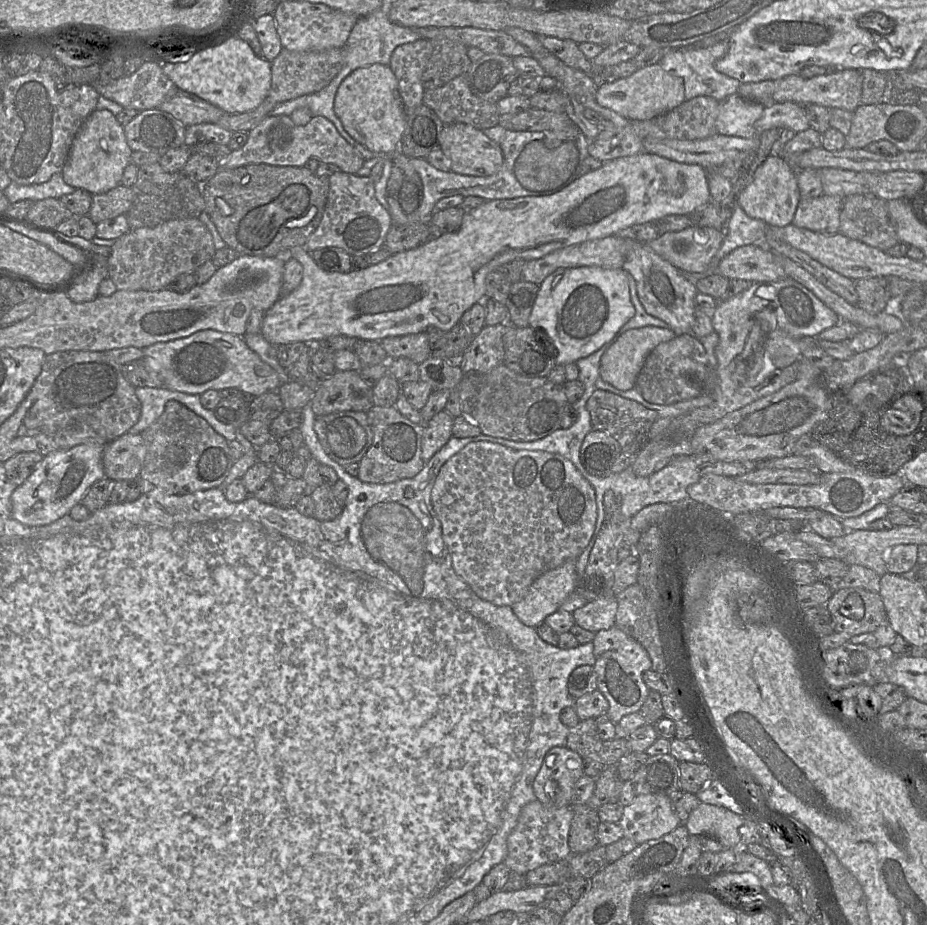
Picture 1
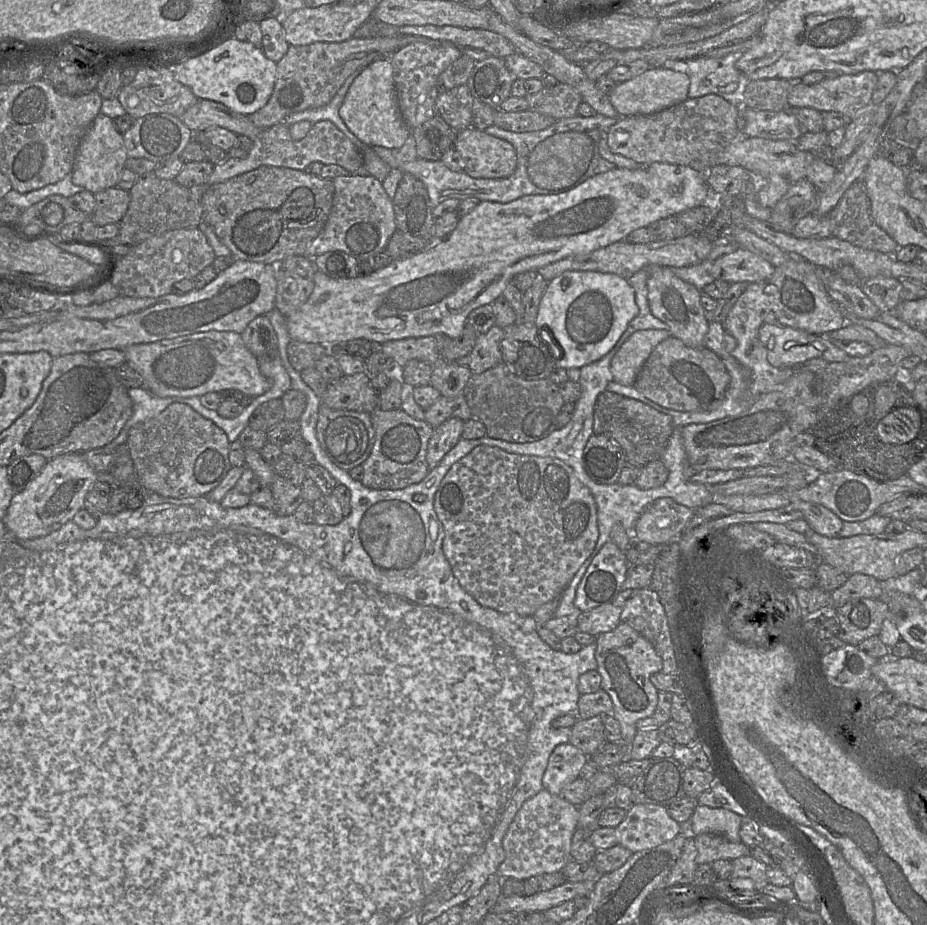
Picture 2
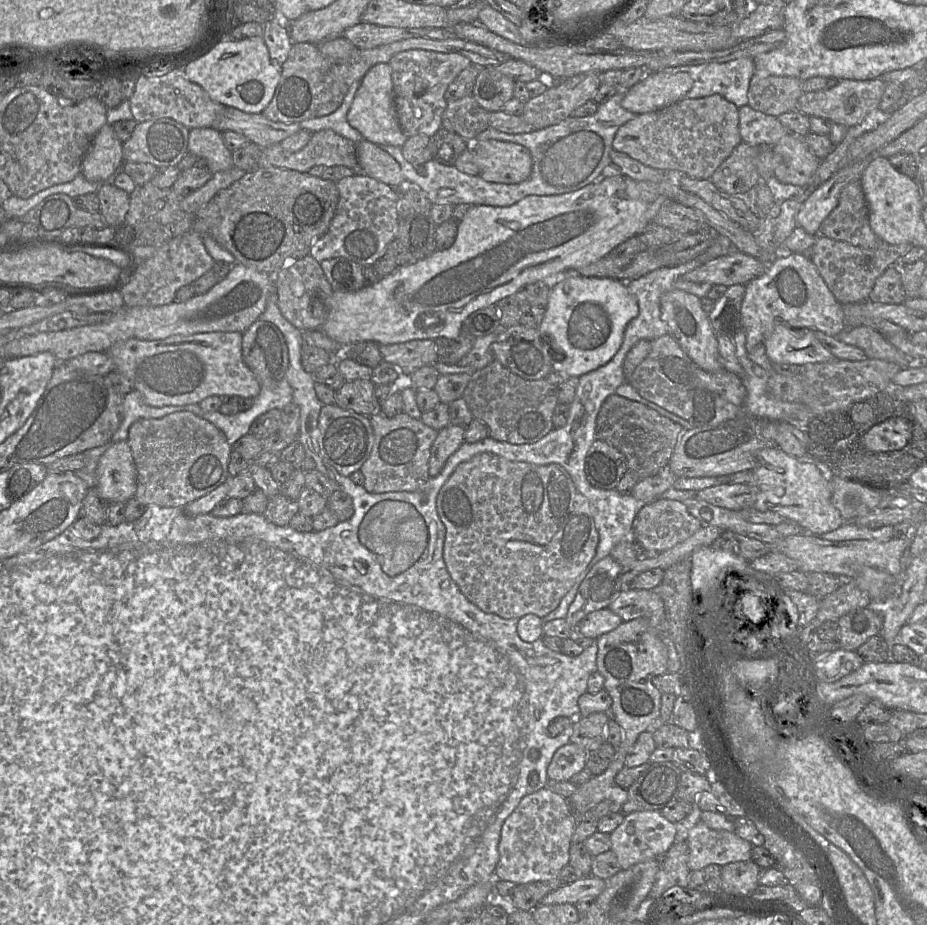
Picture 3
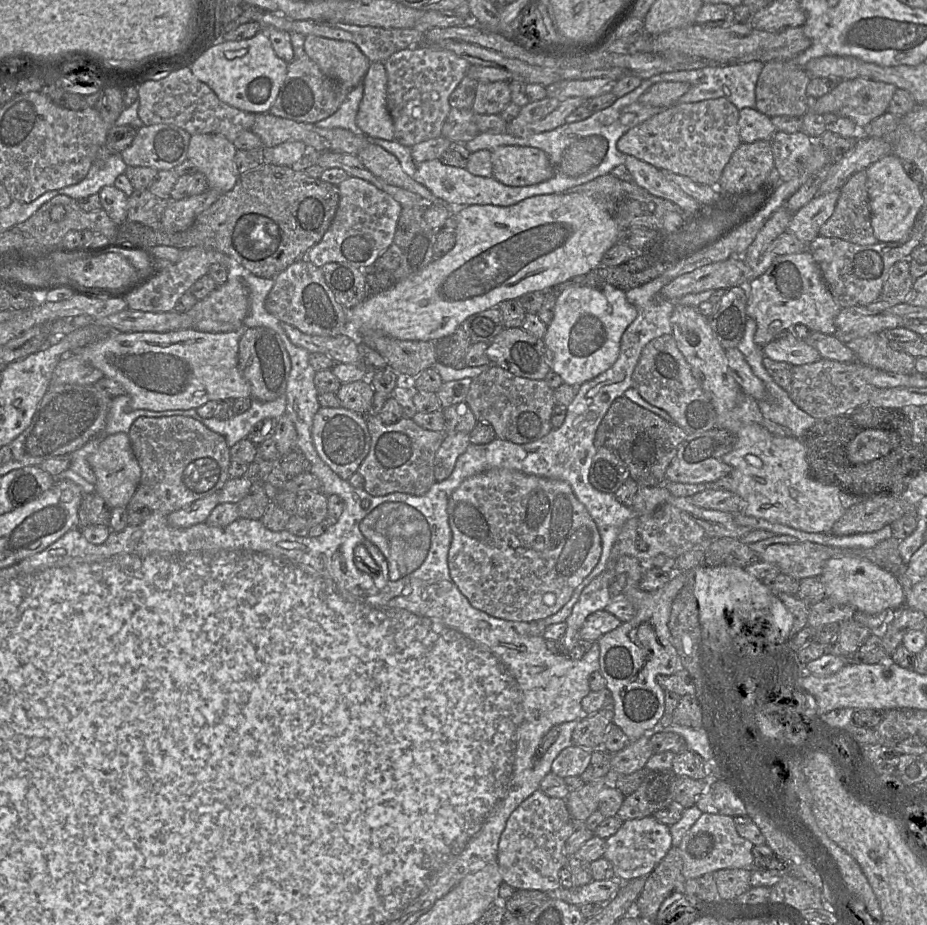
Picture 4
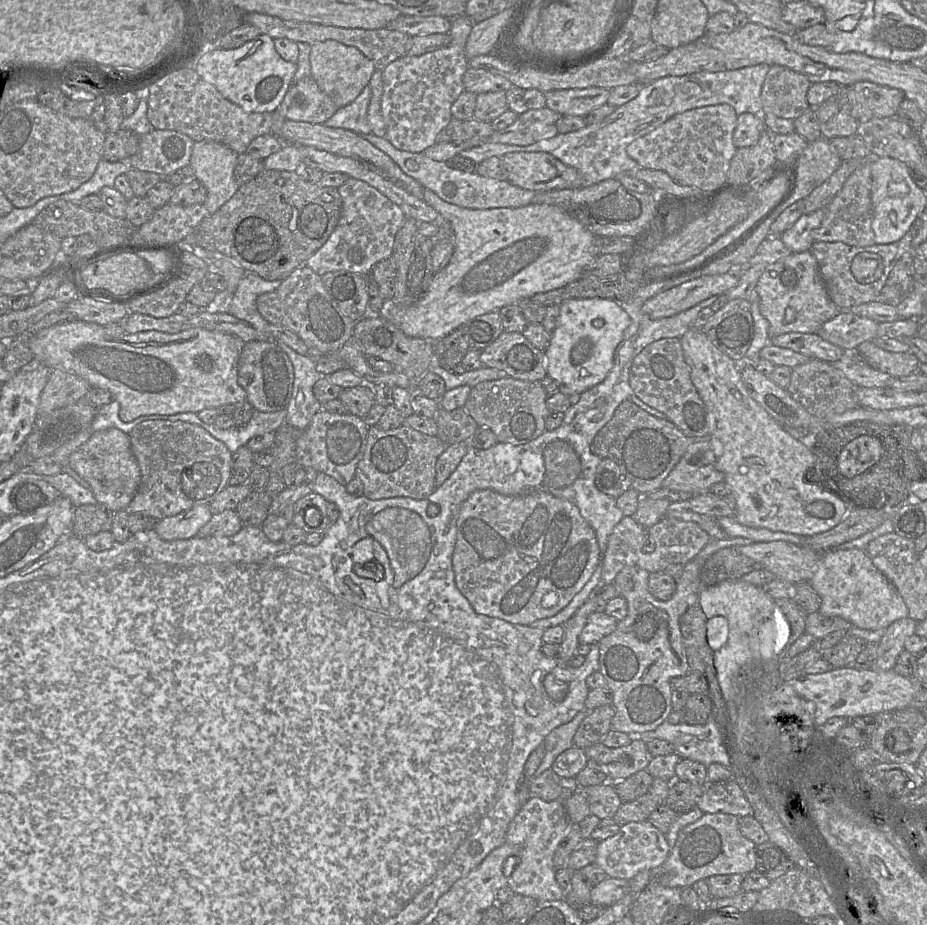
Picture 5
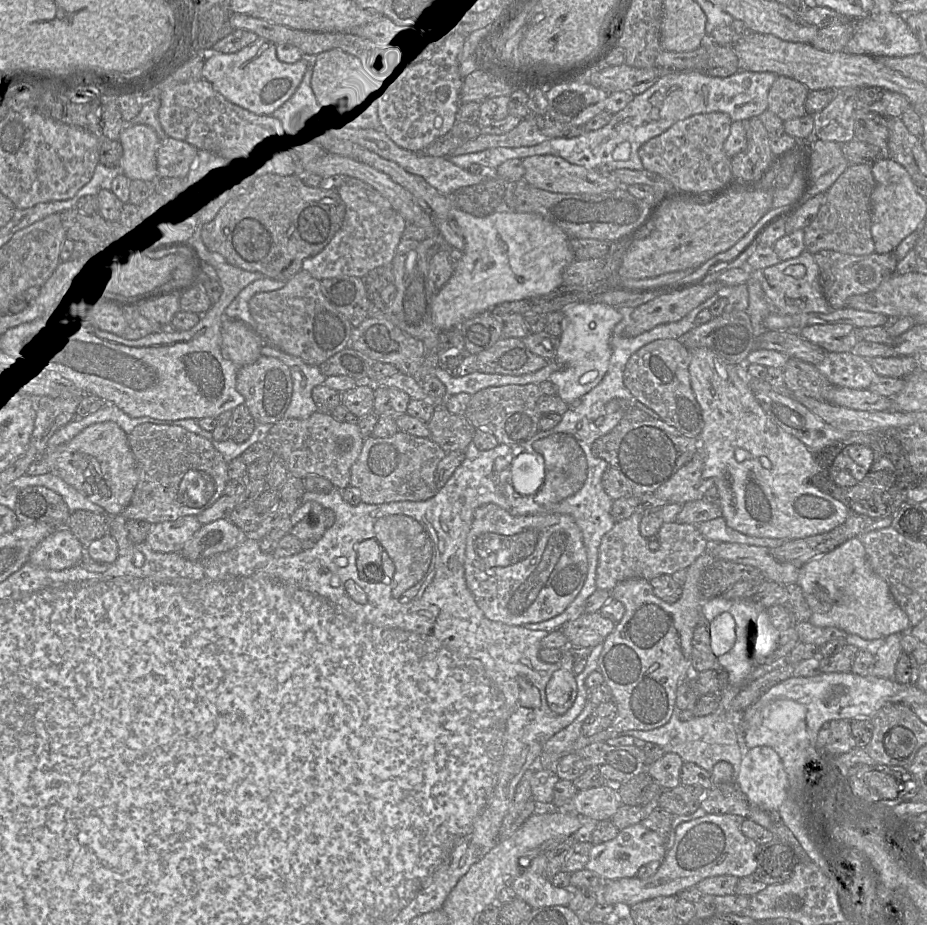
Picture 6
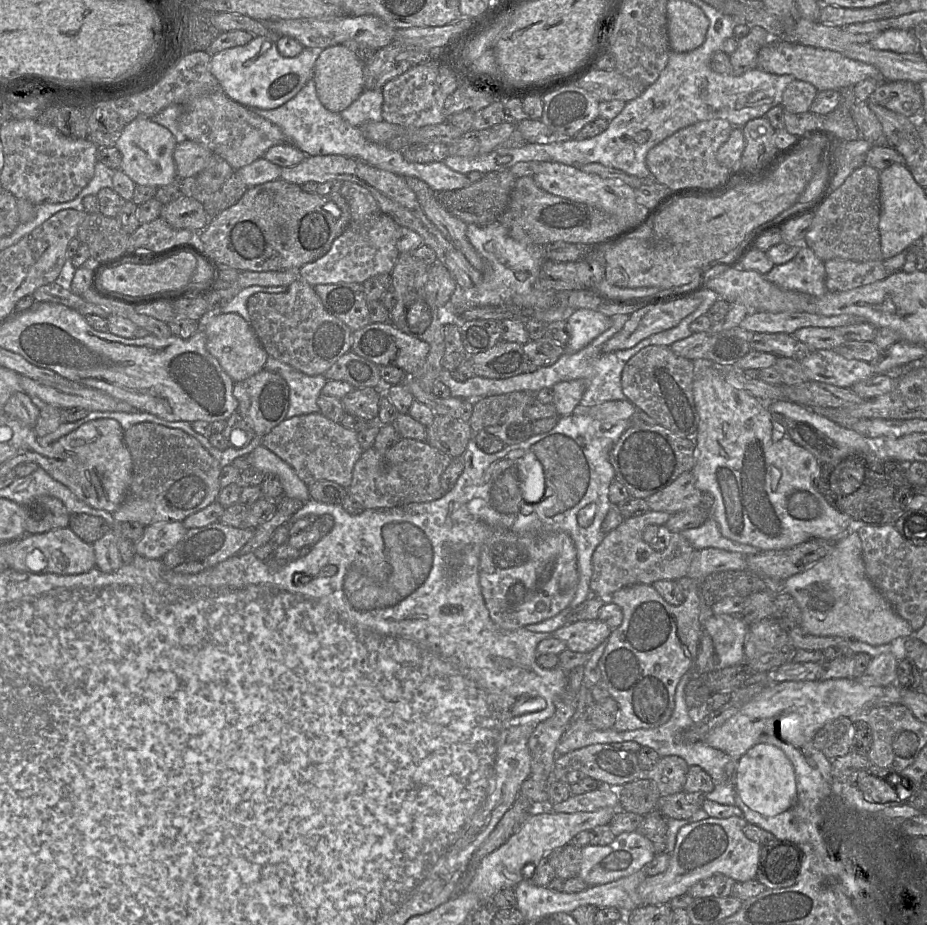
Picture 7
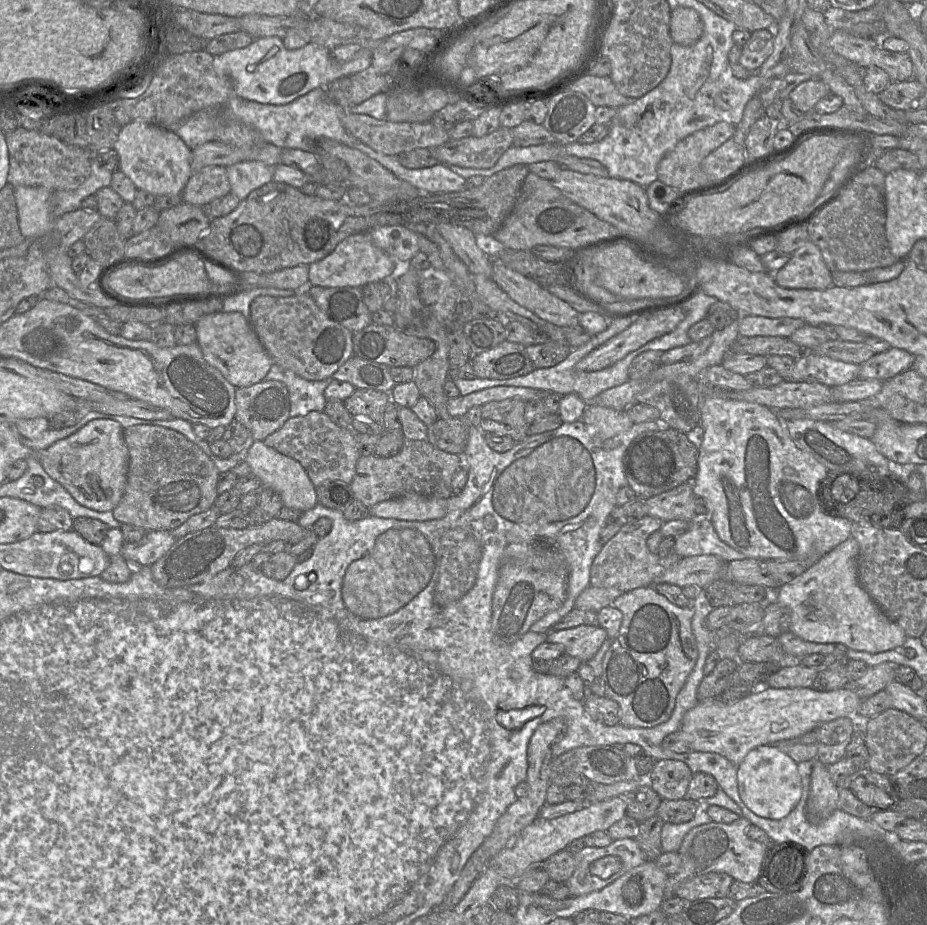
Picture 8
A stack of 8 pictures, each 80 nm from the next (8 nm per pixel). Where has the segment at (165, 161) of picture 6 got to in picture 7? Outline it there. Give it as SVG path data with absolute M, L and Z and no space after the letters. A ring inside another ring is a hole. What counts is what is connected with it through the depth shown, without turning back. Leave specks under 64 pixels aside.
M197 142L178 143L173 153L177 178L195 177L213 162L214 157L209 149Z

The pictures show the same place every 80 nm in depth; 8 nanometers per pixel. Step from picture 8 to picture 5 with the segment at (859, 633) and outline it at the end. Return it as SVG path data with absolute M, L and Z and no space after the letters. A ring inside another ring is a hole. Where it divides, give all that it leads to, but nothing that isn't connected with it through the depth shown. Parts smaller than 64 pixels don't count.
M831 549L818 557L815 571L808 581L821 598L819 612L824 616L841 617L866 630L885 630L894 621L908 617L908 608L895 586L873 564L865 550Z

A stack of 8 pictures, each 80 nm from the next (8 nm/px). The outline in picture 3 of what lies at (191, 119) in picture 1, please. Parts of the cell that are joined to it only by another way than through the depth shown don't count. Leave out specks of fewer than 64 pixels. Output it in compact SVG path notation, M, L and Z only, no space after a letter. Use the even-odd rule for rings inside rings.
M224 107L211 128L220 132L237 132L261 148L279 144L302 130L296 123L275 122L267 119L262 113L245 113L232 107Z

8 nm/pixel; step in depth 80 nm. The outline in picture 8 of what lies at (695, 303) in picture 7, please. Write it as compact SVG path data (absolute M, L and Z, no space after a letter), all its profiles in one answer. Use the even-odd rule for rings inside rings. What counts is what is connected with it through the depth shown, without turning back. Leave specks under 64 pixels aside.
M682 307L664 309L646 313L640 317L635 317L633 323L621 333L612 337L604 344L592 350L575 365L578 371L598 371L609 367L646 344L647 342L673 331L676 326L685 318Z

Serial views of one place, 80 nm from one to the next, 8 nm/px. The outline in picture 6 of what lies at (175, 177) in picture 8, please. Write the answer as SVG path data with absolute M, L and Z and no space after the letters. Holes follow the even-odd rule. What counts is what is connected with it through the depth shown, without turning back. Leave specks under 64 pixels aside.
M126 124L118 140L123 148L120 169L129 180L158 179L157 152L161 139L153 128Z

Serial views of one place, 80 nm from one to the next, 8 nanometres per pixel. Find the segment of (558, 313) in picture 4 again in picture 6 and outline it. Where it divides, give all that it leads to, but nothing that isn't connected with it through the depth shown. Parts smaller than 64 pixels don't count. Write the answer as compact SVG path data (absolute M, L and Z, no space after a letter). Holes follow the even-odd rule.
M593 301L570 304L562 312L563 332L554 357L559 369L549 380L557 387L557 395L569 405L598 385L606 374L612 354L610 340L622 315L619 309Z

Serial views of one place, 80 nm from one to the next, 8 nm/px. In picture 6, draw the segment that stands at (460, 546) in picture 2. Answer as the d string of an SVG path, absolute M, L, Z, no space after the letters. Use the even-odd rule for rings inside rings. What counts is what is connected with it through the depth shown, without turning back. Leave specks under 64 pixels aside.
M490 503L474 511L464 566L467 586L484 615L493 621L518 626L547 621L564 612L585 583L588 560L581 530L570 515L513 516Z

